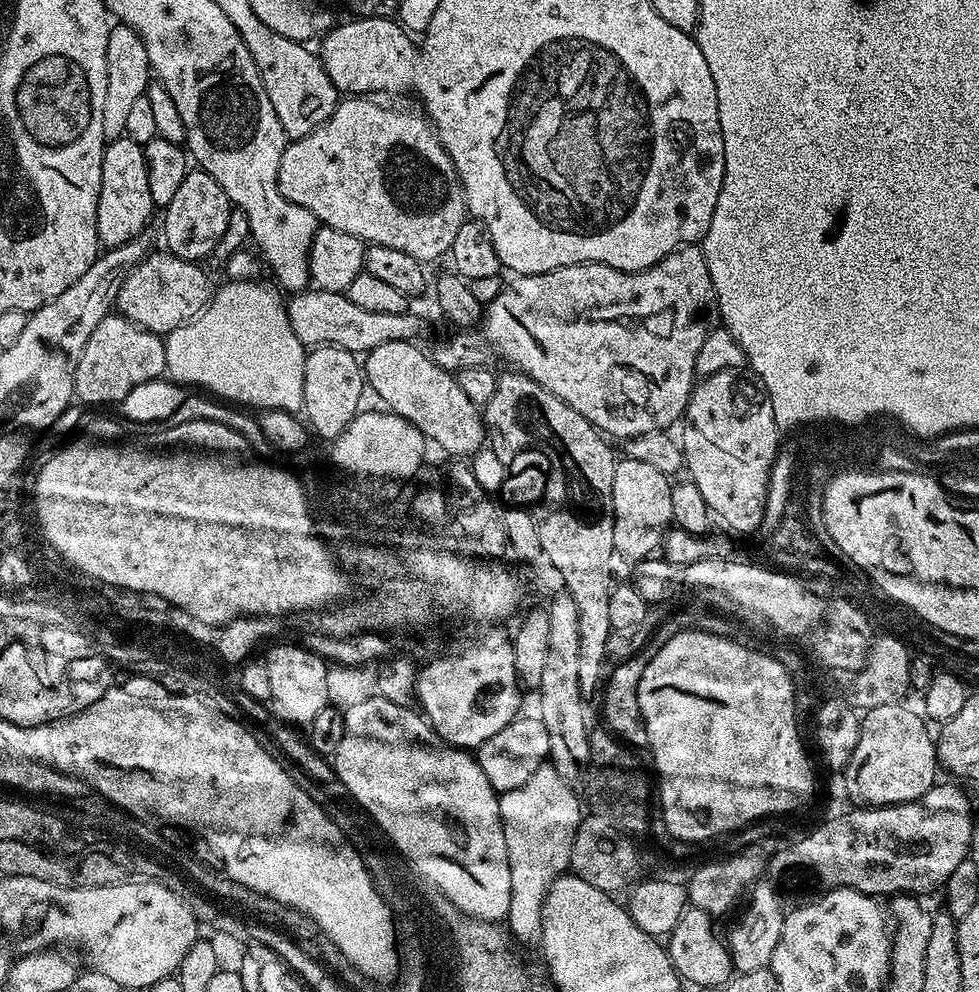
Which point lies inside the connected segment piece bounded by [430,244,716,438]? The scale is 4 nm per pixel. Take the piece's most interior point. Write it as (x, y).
(620, 347)

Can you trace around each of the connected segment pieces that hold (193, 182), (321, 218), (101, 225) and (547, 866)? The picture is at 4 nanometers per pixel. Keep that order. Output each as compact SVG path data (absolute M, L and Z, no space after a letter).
M190 170L186 178L182 178L182 186L174 194L174 198L162 209L164 216L163 247L172 255L191 260L203 261L211 257L212 251L218 246L222 234L226 234L226 222L230 222L232 204L226 198L226 190L210 178L203 170Z
M352 94L347 98L341 99L336 105L334 114L322 124L306 134L302 138L285 143L282 162L278 166L278 182L276 185L280 192L291 204L302 206L310 210L310 214L316 216L317 221L325 228L342 230L342 234L354 234L354 238L365 241L368 244L381 244L390 246L394 250L406 250L410 258L421 262L436 260L439 256L447 257L454 246L454 237L458 234L458 226L462 226L466 219L466 205L464 202L464 187L460 181L458 170L446 154L442 142L436 136L436 130L432 126L432 121L419 107L416 108L387 108L384 104L379 104L379 99L369 98L364 94Z
M122 135L107 141L102 158L102 186L98 194L98 218L96 229L105 249L117 248L141 235L154 213L150 198L150 182L146 178L146 158L141 145Z
M545 762L538 770L534 770L534 774L522 786L518 786L514 790L503 793L499 797L501 822L504 824L504 837L506 838L506 850L508 851L508 861L510 862L510 882L512 883L512 893L510 894L510 910L506 917L506 924L511 930L512 935L517 941L532 940L539 941L540 927L542 926L542 906L544 899L548 897L548 887L554 883L560 876L565 875L569 871L569 860L571 858L572 843L576 837L576 829L582 821L582 813L580 814L580 804L582 808L582 800L576 797L576 792L571 783L562 778L562 774L558 774L558 770L552 767L551 763Z

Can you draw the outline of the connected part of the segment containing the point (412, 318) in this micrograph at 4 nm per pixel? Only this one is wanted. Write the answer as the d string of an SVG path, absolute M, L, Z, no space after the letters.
M319 290L297 292L287 297L286 307L290 326L305 346L332 345L355 354L366 354L374 350L374 346L382 346L382 342L415 341L416 335L424 328L423 322L412 313L412 310L403 312L362 310L362 306L354 306L354 302L350 302L348 295L342 292Z

